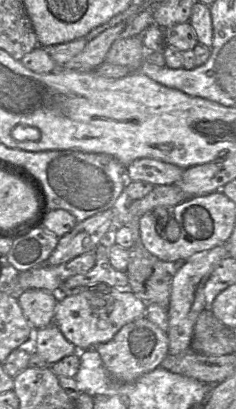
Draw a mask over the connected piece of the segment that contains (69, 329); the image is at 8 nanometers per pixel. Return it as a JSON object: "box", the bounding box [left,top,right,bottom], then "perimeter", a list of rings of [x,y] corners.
{"box":[53,283,147,351],"perimeter":[[[105,283],[90,284],[87,288],[76,295],[59,296],[53,322],[78,351],[110,341],[124,325],[146,314],[147,304],[128,288],[119,289]]]}

